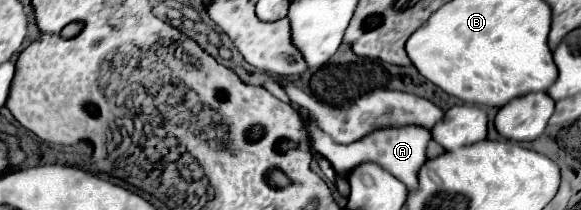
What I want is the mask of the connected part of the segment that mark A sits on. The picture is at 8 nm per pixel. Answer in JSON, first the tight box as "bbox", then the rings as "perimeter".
{"bbox":[307,118,431,190],"perimeter":[[[311,118],[307,120],[309,124],[309,132],[311,132],[311,138],[313,138],[313,146],[319,154],[323,154],[337,172],[351,172],[351,168],[355,168],[359,162],[363,160],[373,160],[377,162],[379,166],[383,166],[387,172],[391,172],[395,178],[399,178],[407,190],[417,190],[419,188],[419,168],[427,162],[427,144],[431,140],[431,134],[427,130],[419,130],[419,128],[413,128],[413,126],[407,126],[407,130],[377,130],[375,134],[363,138],[363,142],[353,142],[349,146],[343,146],[343,144],[335,144],[331,142],[329,134],[321,128],[317,128]]]}

